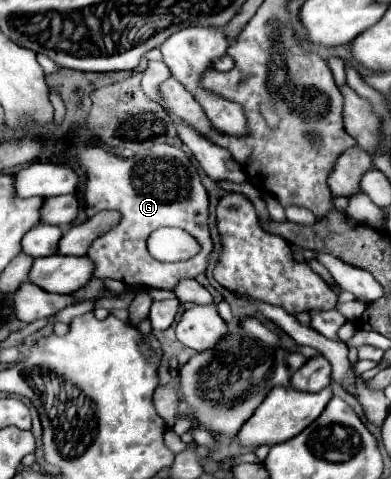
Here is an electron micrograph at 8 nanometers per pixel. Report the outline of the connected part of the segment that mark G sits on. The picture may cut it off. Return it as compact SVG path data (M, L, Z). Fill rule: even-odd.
M156 144L148 150L136 152L132 158L124 160L104 150L102 146L78 146L76 160L86 172L84 186L84 214L92 218L102 210L120 212L120 222L96 238L88 250L88 256L94 262L96 278L114 278L124 284L142 284L154 288L166 288L178 284L178 280L196 278L208 268L210 254L214 252L214 242L208 228L210 218L210 200L206 188L200 182L196 166L188 156L170 144ZM162 226L178 226L192 234L202 250L198 256L186 262L164 264L154 260L148 254L146 240L152 230Z

